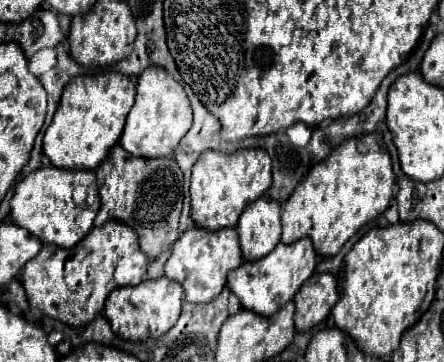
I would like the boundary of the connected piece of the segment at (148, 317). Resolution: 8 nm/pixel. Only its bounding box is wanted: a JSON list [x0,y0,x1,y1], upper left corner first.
[105,278,183,340]

